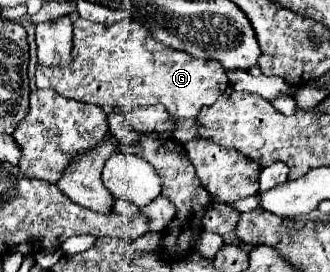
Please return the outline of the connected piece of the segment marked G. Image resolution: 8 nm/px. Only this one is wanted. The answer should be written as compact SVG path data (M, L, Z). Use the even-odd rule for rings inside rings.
M79 18L73 24L73 56L75 56L75 60L67 68L37 66L37 88L51 88L65 98L73 98L73 100L87 102L87 104L97 104L105 110L115 108L115 106L131 110L135 106L163 104L167 108L167 112L171 114L171 118L175 120L173 138L181 144L201 138L199 122L197 122L199 110L203 106L213 104L229 86L227 72L219 62L213 62L207 58L193 58L185 52L163 46L161 42L151 38L149 30L145 30L139 22L133 22L131 18L123 18L111 26L103 26L97 22Z

